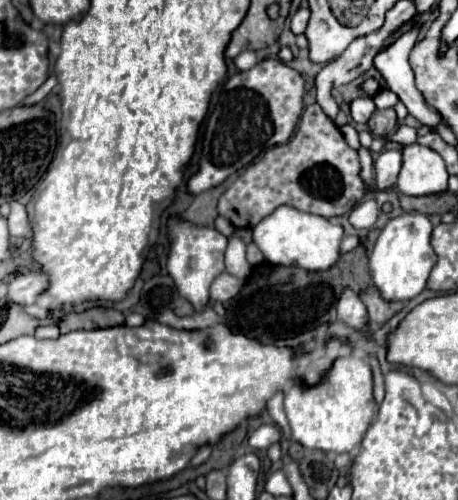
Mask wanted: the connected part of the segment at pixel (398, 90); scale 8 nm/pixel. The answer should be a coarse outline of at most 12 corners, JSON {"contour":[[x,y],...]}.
{"contour":[[418,27],[378,53],[374,65],[408,113],[432,131],[442,117],[414,87],[408,55]]}

